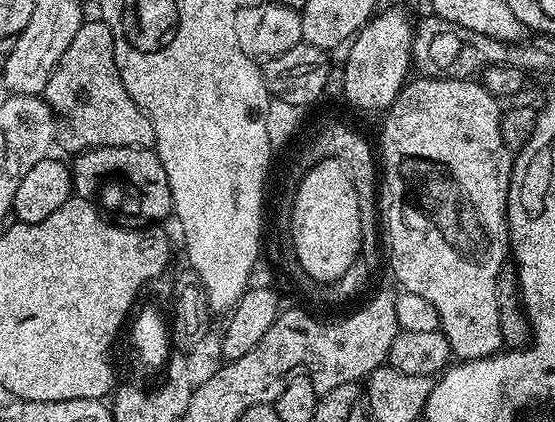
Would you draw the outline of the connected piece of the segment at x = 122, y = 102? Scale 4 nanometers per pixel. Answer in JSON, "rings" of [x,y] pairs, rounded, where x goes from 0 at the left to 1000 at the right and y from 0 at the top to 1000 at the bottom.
{"rings":[[[180,47],[148,50],[142,76],[135,76],[135,95],[128,95],[128,114],[114,123],[106,152],[95,166],[92,190],[85,190],[79,237],[95,258],[103,291],[101,334],[110,336],[130,360],[169,355],[180,346],[258,346],[279,348],[279,303],[272,284],[229,227],[229,209],[222,209],[222,190],[214,180],[214,161],[207,152],[207,104],[204,78],[195,57]]]}

